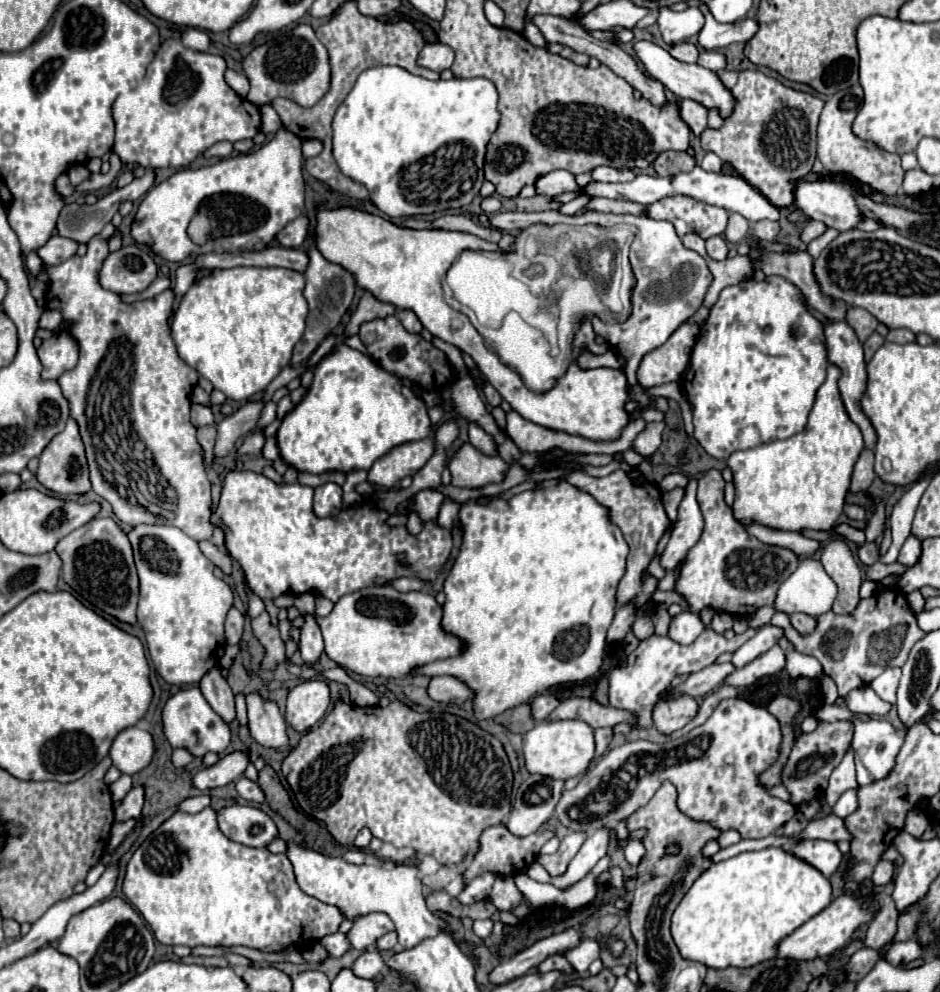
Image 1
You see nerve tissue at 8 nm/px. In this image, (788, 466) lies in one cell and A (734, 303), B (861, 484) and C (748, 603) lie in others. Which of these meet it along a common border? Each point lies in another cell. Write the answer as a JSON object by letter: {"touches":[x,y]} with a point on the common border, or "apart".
{"A":{"touches":[792,434]},"B":{"touches":[853,469]},"C":{"touches":[734,517]}}

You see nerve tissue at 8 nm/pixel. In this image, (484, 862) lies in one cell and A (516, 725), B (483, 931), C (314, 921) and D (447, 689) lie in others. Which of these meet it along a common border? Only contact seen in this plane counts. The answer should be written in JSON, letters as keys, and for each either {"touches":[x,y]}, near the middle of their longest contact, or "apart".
{"A":"apart","B":"apart","C":"apart","D":"apart"}

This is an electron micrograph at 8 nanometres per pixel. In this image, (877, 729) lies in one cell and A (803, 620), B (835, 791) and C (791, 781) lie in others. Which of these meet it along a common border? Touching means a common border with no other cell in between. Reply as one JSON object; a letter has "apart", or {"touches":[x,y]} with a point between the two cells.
{"A":"apart","B":{"touches":[854,765]},"C":{"touches":[853,731]}}

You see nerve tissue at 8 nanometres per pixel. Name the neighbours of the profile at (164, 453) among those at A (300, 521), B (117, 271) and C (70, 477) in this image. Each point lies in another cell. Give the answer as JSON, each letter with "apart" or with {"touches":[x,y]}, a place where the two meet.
{"A":{"touches":[209,518]},"B":{"touches":[98,280]},"C":{"touches":[85,451]}}

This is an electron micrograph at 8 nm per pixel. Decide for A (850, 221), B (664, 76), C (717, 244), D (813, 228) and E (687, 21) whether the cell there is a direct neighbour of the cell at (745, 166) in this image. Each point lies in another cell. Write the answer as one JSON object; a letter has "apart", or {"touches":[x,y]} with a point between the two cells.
{"A":{"touches":[794,190]},"B":{"touches":[734,106]},"C":"apart","D":"apart","E":"apart"}

